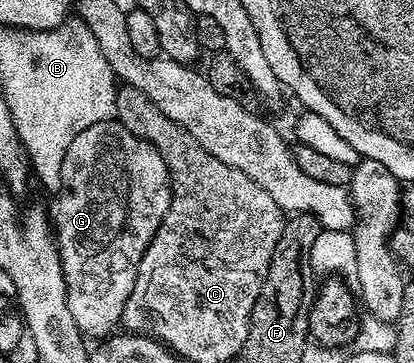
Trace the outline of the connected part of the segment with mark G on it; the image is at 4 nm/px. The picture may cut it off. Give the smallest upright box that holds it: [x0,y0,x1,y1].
[53,120,171,340]

